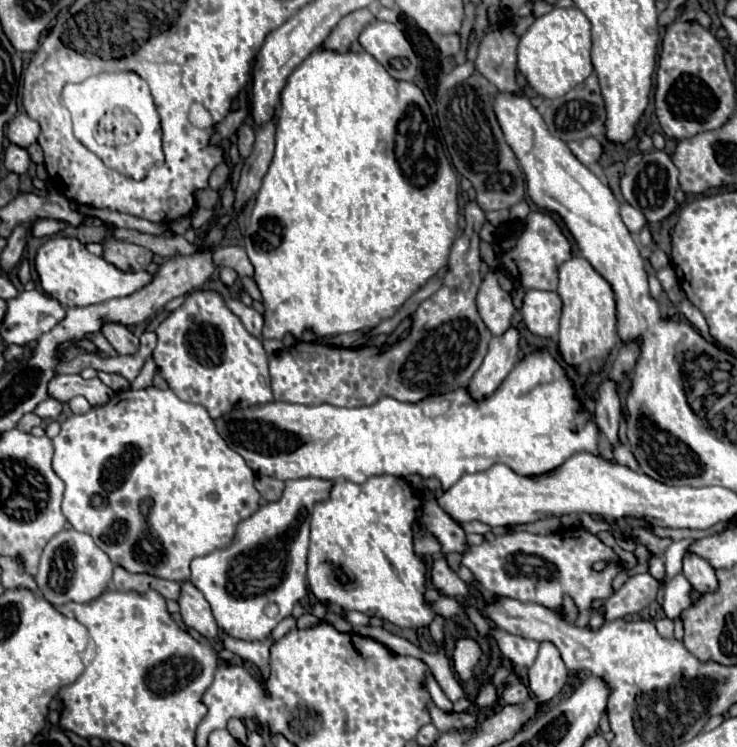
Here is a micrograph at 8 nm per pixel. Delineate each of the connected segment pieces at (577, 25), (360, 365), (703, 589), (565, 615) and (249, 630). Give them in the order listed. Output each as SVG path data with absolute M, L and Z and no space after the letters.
M577 7L551 9L535 19L535 23L519 39L517 67L535 93L543 97L563 97L593 71L589 19Z
M471 201L465 207L465 219L465 233L451 245L443 285L419 305L413 315L411 335L407 339L399 341L385 353L375 347L351 351L323 343L297 341L293 347L269 355L271 389L275 401L363 407L377 403L381 397L393 397L397 401L419 403L429 395L443 395L465 387L479 369L491 341L491 333L479 317L475 305L481 285L481 239L477 231L485 223L485 213L475 201Z
M687 551L683 557L683 575L697 593L711 593L717 589L715 569L697 553Z
M565 595L563 605L561 605L561 609L559 609L557 613L559 613L559 615L561 615L561 619L563 619L563 621L567 621L567 623L575 623L575 621L577 621L577 615L579 615L579 611L577 611L575 603L573 603L573 601L571 601L571 597L567 597L567 595Z
M285 481L279 501L261 505L237 525L233 543L191 561L189 581L203 593L221 631L243 641L265 641L279 621L291 615L295 603L307 595L305 557L309 545L309 517L313 505L329 497L331 481Z

